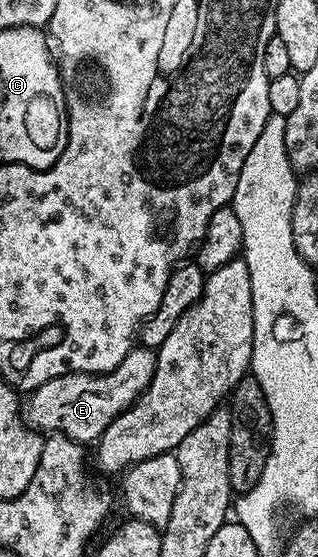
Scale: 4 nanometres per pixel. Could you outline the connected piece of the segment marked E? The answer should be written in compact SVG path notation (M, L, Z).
M134 346L122 362L109 372L93 374L75 372L58 378L50 378L42 386L38 386L27 397L22 408L22 416L31 427L44 434L69 436L79 444L91 445L100 439L100 435L127 408L136 403L138 397L150 386L152 375L156 369L156 353L151 348Z

